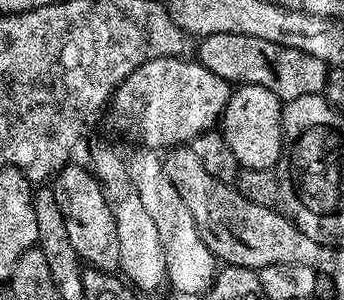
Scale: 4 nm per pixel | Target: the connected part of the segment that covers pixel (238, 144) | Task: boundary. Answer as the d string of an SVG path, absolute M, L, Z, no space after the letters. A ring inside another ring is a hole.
M241 85L232 88L231 98L221 118L221 132L242 168L274 170L280 164L285 153L283 106L284 102L265 87Z

